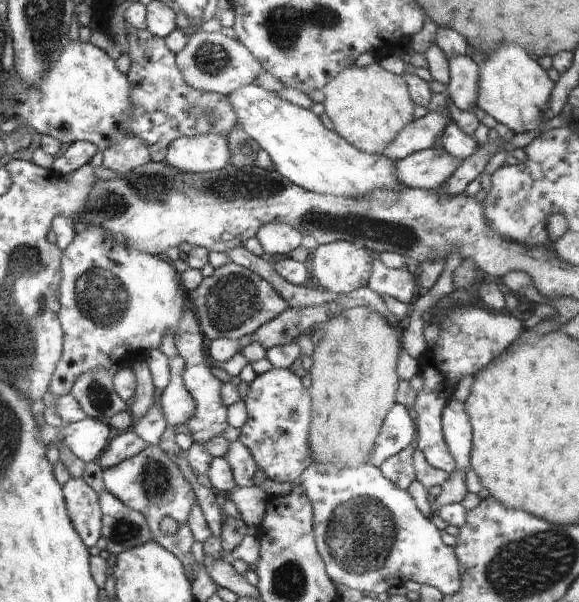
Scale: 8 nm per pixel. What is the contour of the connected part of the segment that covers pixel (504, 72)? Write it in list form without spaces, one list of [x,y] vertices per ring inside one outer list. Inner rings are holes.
[[[503,43],[488,56],[486,64],[479,66],[481,79],[477,106],[480,115],[488,113],[496,122],[508,126],[515,134],[530,132],[542,128],[545,120],[545,109],[555,82],[548,77],[547,71],[542,69],[537,59],[531,57],[520,45]]]

